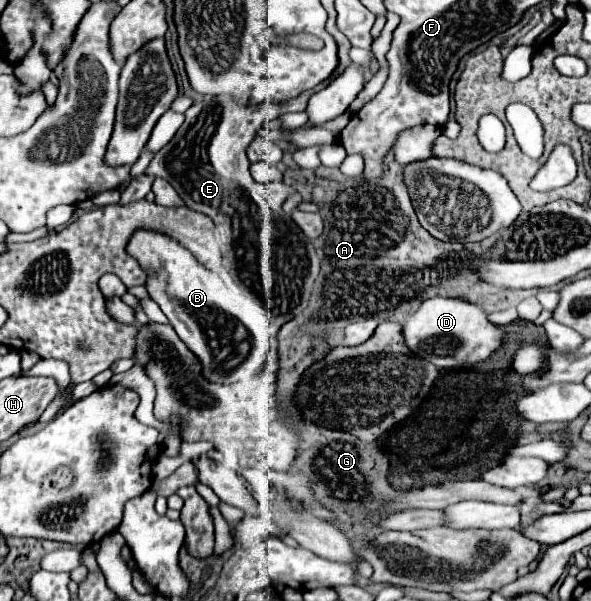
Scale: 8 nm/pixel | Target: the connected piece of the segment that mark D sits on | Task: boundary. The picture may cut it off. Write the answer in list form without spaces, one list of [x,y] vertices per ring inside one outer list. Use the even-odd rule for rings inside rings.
[[[434,297],[408,317],[402,325],[404,343],[418,357],[434,363],[438,369],[470,367],[488,359],[502,343],[502,329],[486,319],[486,313],[472,303],[460,299]]]

